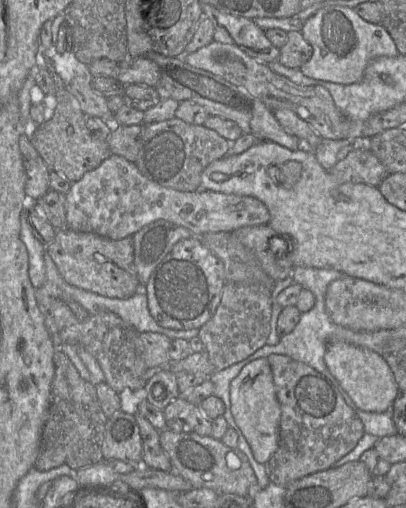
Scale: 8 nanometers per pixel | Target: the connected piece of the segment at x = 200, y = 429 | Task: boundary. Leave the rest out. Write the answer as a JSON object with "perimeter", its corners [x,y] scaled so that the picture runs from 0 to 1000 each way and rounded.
{"perimeter":[[[441,780],[406,805],[409,843],[429,850],[483,852],[520,858],[522,827],[512,825],[488,797]]]}

